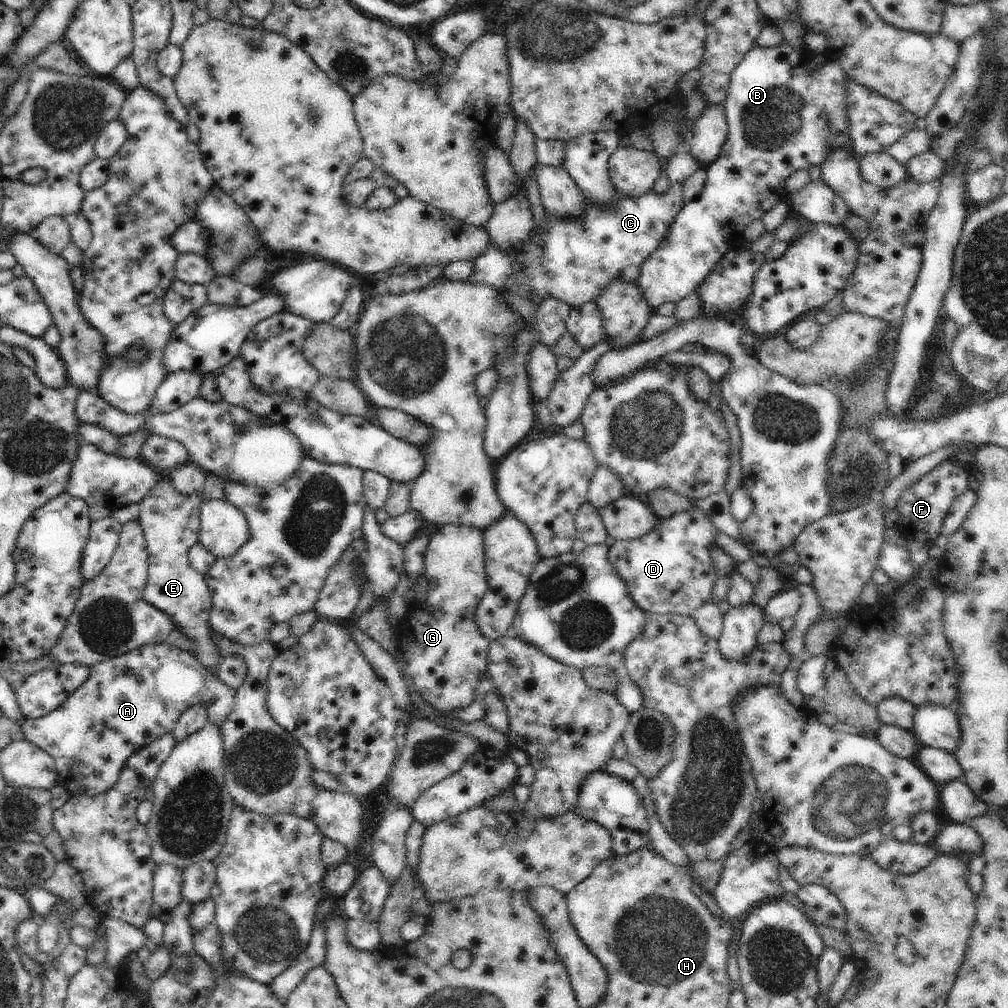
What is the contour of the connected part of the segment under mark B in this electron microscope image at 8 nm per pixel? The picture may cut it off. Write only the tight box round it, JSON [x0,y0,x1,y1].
[637,41,857,310]

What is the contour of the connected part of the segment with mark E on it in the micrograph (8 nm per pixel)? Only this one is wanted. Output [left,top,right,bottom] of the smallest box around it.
[139,477,223,675]

